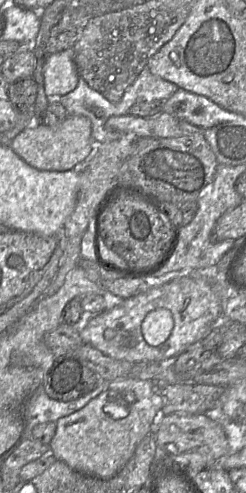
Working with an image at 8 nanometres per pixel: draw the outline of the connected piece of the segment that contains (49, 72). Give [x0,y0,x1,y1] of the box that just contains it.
[43,49,79,97]

